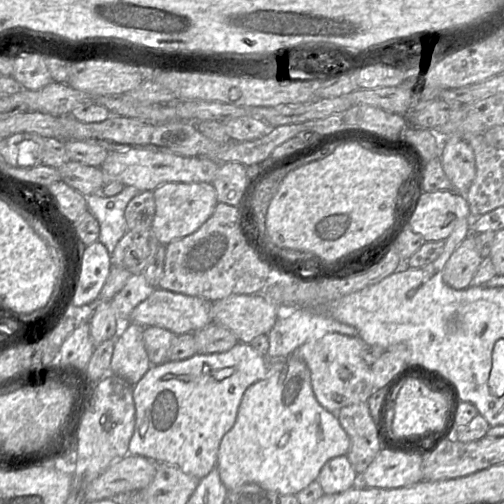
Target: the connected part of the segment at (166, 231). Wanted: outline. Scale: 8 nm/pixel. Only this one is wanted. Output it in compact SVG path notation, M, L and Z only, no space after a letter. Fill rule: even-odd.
M168 182L153 190L153 195L155 215L152 230L162 245L194 233L209 219L218 203L213 184L205 182Z

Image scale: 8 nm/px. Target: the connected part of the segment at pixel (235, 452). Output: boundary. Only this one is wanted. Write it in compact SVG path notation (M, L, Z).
M295 355L271 359L272 373L250 385L241 399L236 421L223 436L217 454L216 469L227 490L252 483L279 494L297 495L317 480L320 470L330 459L348 453L350 439L337 415L323 408L314 396L310 371Z

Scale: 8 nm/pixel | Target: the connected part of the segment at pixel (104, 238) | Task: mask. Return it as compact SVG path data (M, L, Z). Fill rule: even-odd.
M125 186L117 195L107 197L101 193L92 193L87 198L88 210L97 219L100 226L98 240L112 254L117 243L127 232L124 211L129 201L140 191L134 186Z

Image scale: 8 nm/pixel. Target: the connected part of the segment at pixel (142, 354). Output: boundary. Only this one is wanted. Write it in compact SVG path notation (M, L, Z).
M128 322L117 339L110 372L135 385L152 366L143 342L143 326Z

